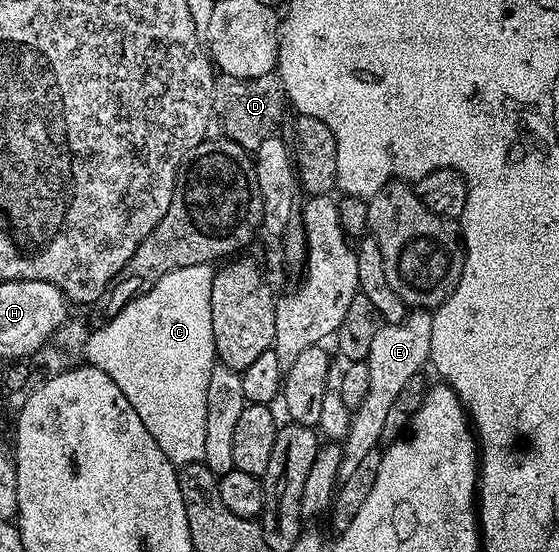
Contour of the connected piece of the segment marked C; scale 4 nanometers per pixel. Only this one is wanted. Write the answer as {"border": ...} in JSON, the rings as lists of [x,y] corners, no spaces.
{"border":[[[209,263],[170,271],[107,322],[97,325],[82,347],[87,365],[97,366],[122,388],[122,396],[130,400],[142,424],[146,424],[146,432],[154,436],[158,448],[178,468],[203,462],[206,456],[206,384],[210,384],[210,372],[218,364],[214,324],[210,320],[213,273]]]}

